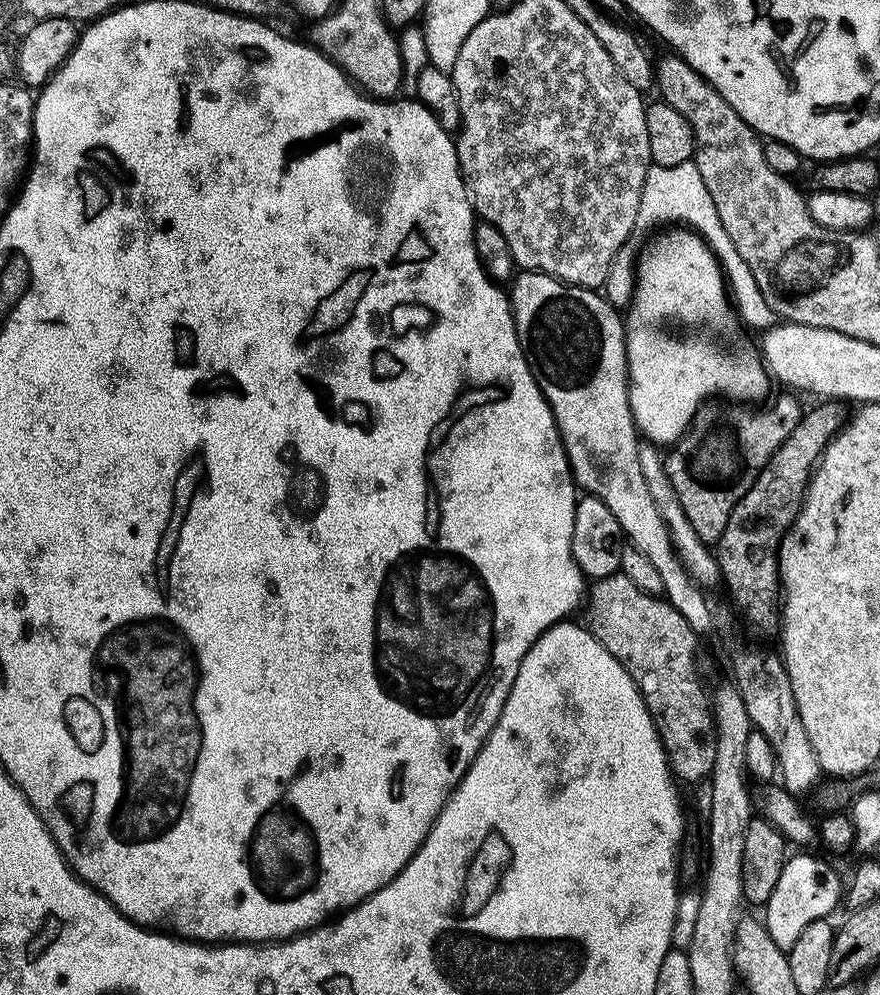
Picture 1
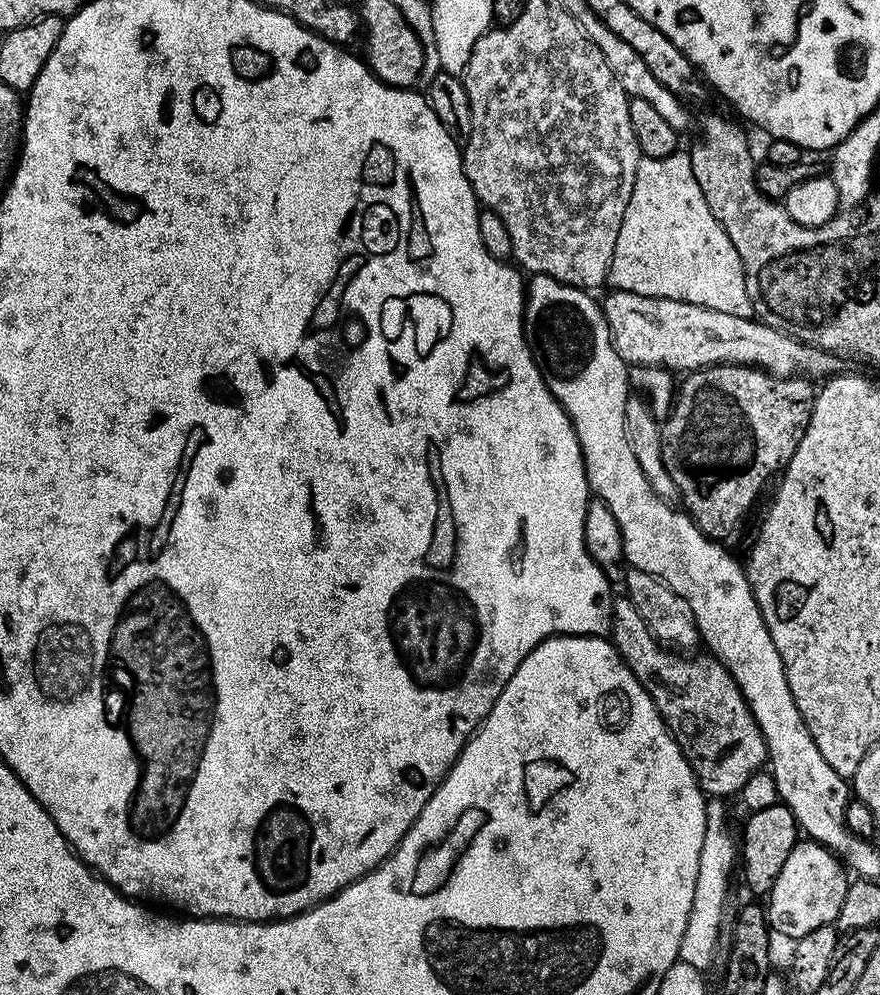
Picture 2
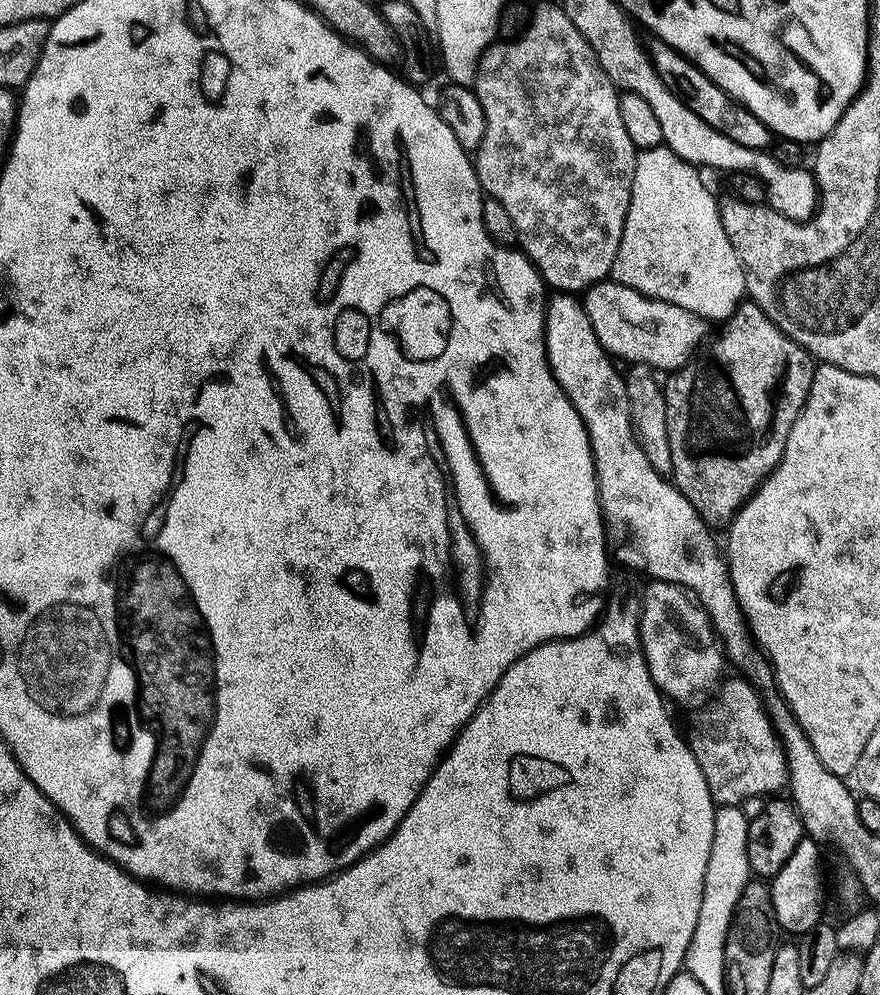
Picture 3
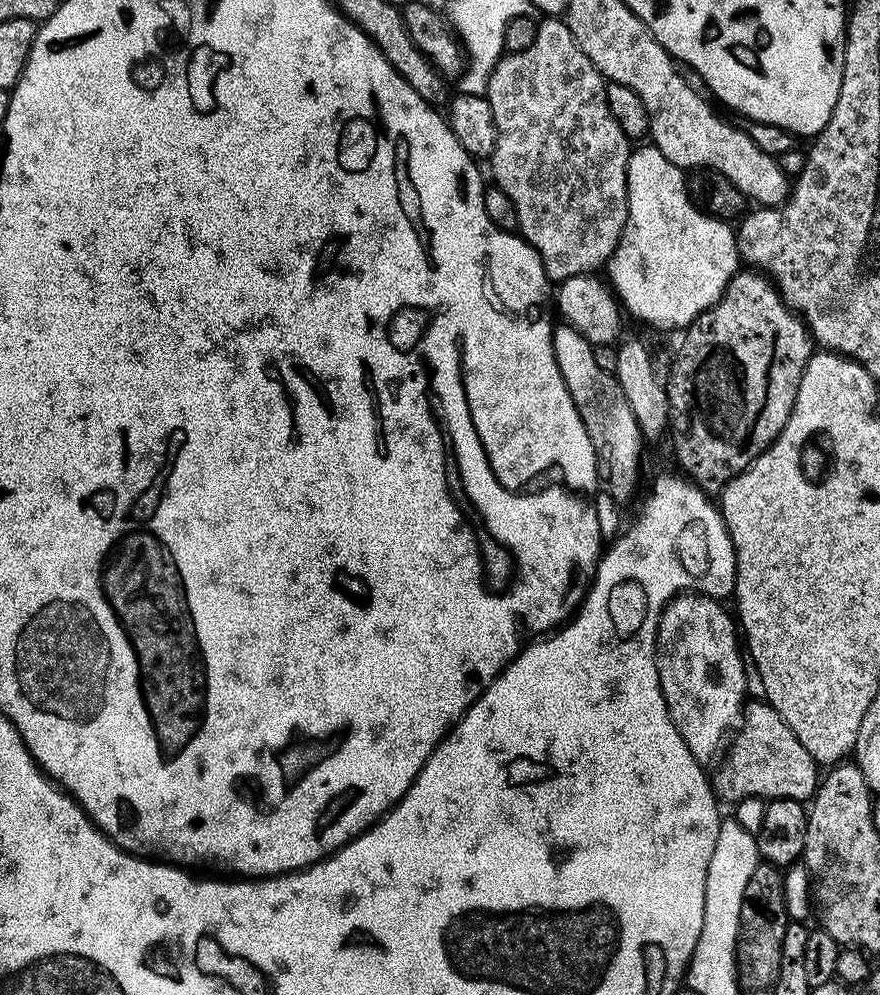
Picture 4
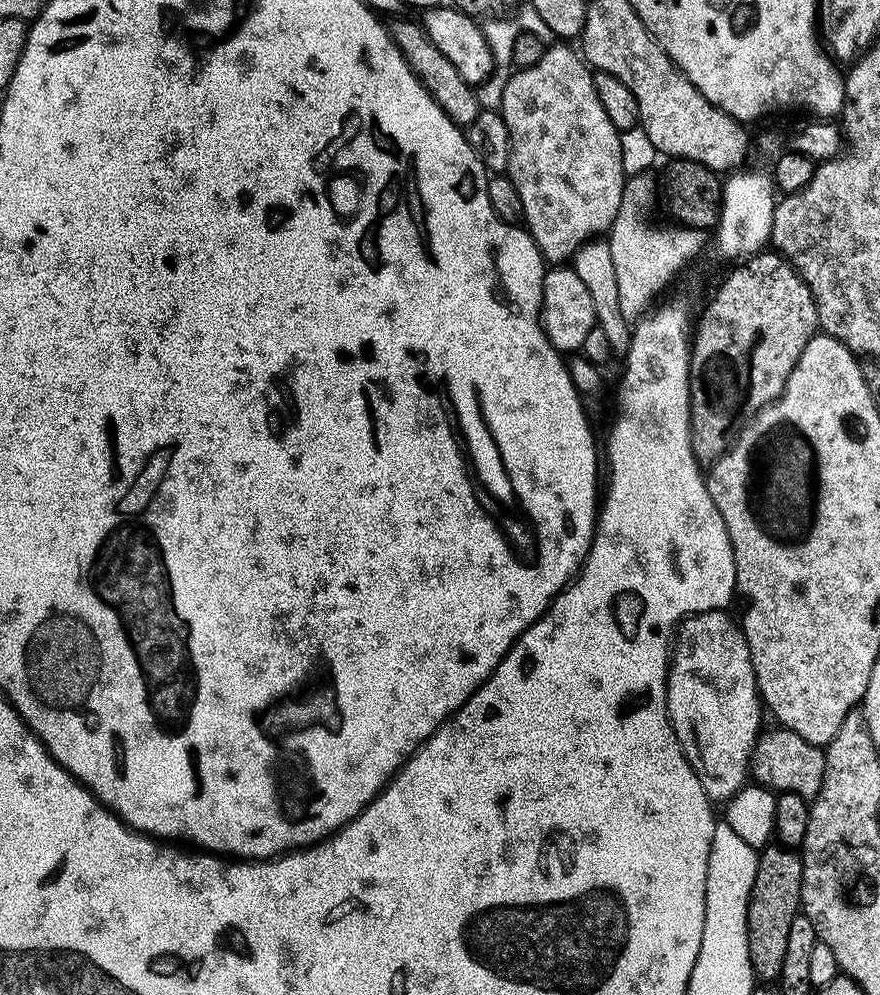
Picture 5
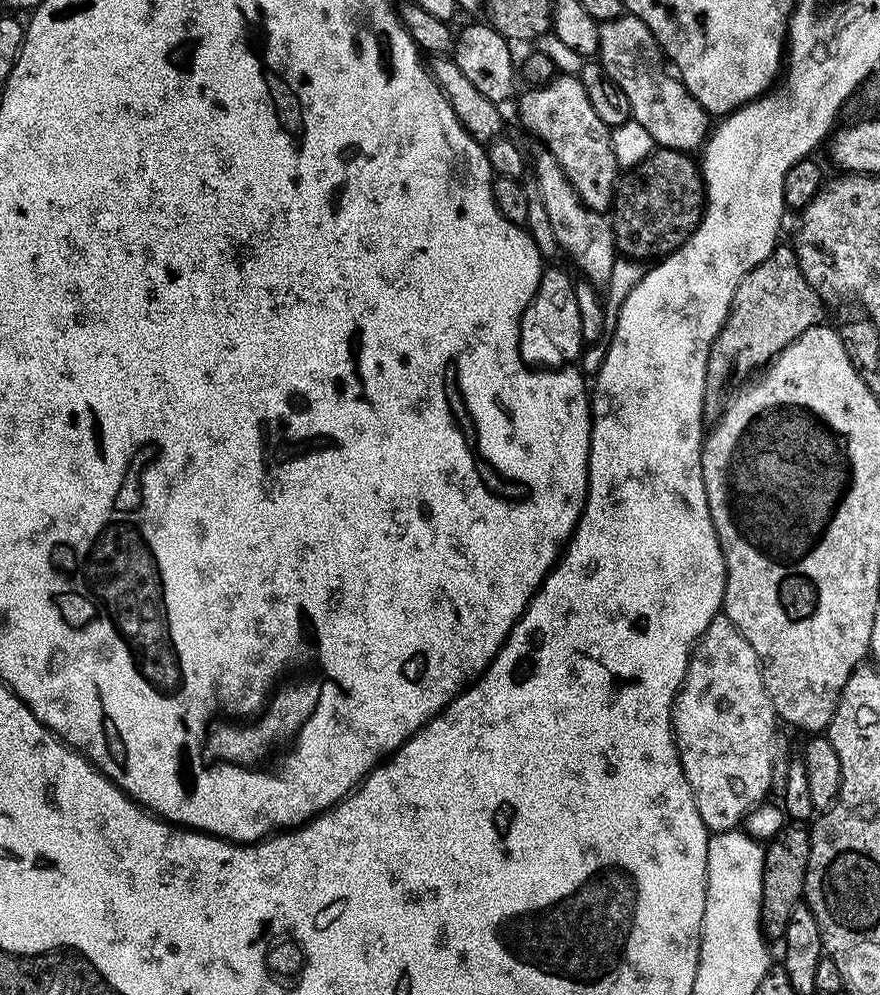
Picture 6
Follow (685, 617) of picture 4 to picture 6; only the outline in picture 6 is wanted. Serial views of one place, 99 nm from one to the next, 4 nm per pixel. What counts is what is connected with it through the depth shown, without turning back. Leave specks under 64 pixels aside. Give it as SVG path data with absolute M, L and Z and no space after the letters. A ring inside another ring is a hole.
M721 614L714 617L693 647L684 675L684 687L676 695L672 706L672 735L676 741L676 752L692 787L698 814L702 814L702 822L709 833L739 829L744 817L769 799L776 724L778 717L764 685L764 669L754 646L742 638L727 616Z

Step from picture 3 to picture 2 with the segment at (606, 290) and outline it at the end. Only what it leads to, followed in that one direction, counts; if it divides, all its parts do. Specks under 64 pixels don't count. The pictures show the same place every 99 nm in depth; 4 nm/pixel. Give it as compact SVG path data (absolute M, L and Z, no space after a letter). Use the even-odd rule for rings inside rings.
M615 290L609 291L609 296L602 300L604 317L610 326L610 334L614 346L618 350L618 354L624 359L625 364L629 366L659 366L671 370L676 374L684 374L689 370L699 370L702 368L711 368L713 364L746 364L754 368L762 368L771 376L795 376L797 374L805 378L831 378L841 371L841 357L835 352L827 352L821 348L816 348L812 344L804 344L801 340L795 340L792 336L786 335L784 332L779 332L776 328L761 322L756 318L738 318L738 314L722 314L722 310L710 310L706 306L698 306L691 304L685 300L671 300L670 298L658 298L657 296L643 296L642 294L634 294L633 292L618 292Z

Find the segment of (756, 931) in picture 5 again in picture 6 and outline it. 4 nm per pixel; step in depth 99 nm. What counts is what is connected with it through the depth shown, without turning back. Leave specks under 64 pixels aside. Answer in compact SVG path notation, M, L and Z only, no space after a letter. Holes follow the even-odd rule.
M796 822L785 823L774 838L764 844L764 869L762 870L762 906L760 907L760 926L769 941L779 941L786 930L786 922L790 922L790 913L794 906L804 900L804 883L806 882L806 866L810 854L810 831Z

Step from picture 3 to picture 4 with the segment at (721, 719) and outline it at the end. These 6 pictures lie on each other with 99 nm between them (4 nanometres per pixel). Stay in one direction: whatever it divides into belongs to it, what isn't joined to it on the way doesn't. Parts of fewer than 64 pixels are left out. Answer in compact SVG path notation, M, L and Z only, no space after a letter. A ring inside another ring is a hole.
M749 699L742 709L742 719L727 745L728 757L724 765L711 773L712 791L721 801L739 802L759 796L761 800L811 801L818 787L816 760L798 742L794 730L786 726L782 714L763 699ZM736 736L736 737L735 737ZM733 739L733 740L732 740ZM732 740L732 745L731 744Z

